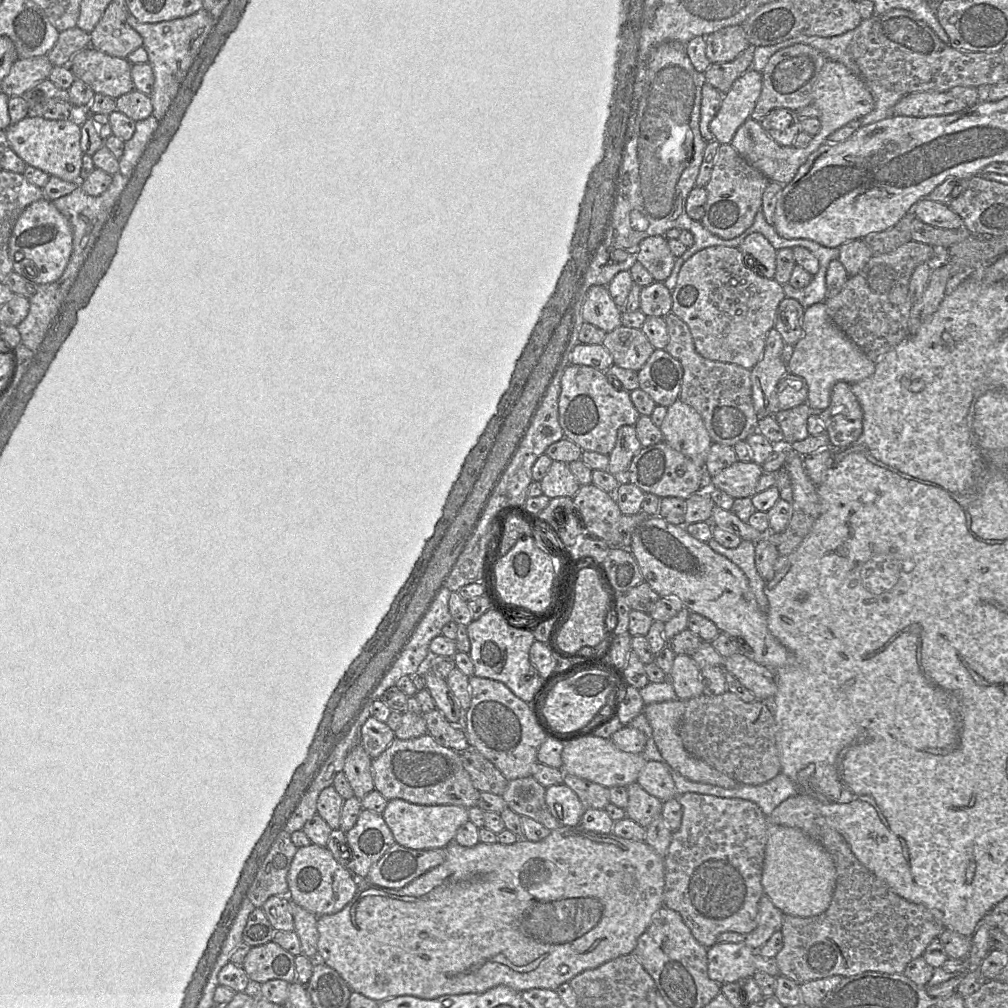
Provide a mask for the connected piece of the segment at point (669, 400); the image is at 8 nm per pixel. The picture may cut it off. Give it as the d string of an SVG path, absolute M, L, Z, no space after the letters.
M655 349L637 374L639 389L646 392L657 405L668 407L679 399L683 367L665 349Z

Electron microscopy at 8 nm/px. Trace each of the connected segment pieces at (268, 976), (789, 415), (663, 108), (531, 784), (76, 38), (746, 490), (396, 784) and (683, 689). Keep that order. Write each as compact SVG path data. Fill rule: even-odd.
M273 941L251 947L242 967L248 978L258 984L275 979L296 981L295 956Z
M807 403L790 409L780 410L774 414L775 420L780 425L784 440L793 443L806 439L809 436L807 423L812 414L819 414L823 410L811 408Z
M669 41L656 48L645 77L645 91L640 102L635 128L626 148L612 223L604 243L591 264L577 303L584 305L591 287L608 286L619 272L629 271L637 262L642 240L650 236L664 236L672 228L690 231L694 236L694 243L675 259L671 274L663 282L671 292L676 286L682 265L696 252L710 246L738 248L748 235L760 233L777 251L782 248L802 246L811 251L819 261L819 270L806 287L795 289L789 284L783 285L786 297L797 300L805 309L827 298L826 272L829 263L838 259L840 253L838 247L826 247L806 238L784 238L766 221L761 210L757 212L753 224L733 239L722 239L712 234L700 221L688 216L686 200L691 190L696 187L707 143L699 128L701 92L704 83L704 74L694 69L684 44Z
M528 776L510 780L502 794L508 808L514 811L519 816L529 817L538 823L542 824L549 830L557 829L561 826L560 823L552 816L545 801L546 787L541 785L534 777Z
M77 26L60 32L47 56L53 66L69 66L72 57L90 46L90 34Z
M737 461L713 477L707 477L707 488L717 488L734 499L752 497L763 474L760 464Z
M431 735L401 740L394 738L391 745L377 758L372 760L372 777L375 790L387 800L401 799L419 805L456 805L467 809L477 806L479 794L463 767L460 753L442 746Z
M689 655L674 657L668 680L673 685L678 699L687 701L703 694L700 669Z

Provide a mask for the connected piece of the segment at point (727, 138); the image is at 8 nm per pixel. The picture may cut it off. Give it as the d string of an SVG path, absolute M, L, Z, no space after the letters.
M746 71L723 95L710 130L720 144L730 144L736 131L750 118L762 88L760 72Z

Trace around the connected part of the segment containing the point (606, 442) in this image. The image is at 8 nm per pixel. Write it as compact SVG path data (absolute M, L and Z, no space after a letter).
M571 364L562 377L558 409L564 438L573 441L582 452L592 451L602 455L610 455L612 452L619 428L635 426L640 417L630 392L615 389L605 372L575 364Z

